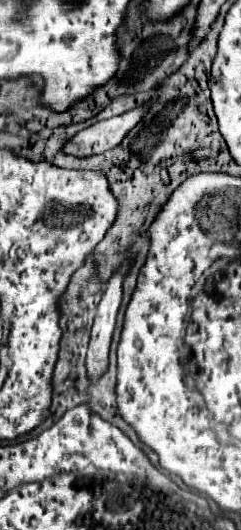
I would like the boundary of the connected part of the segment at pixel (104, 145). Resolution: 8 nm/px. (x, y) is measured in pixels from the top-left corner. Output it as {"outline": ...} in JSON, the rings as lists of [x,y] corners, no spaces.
{"outline":[[[143,103],[131,111],[125,111],[123,115],[103,119],[93,123],[91,127],[79,131],[67,145],[65,153],[71,153],[75,157],[87,157],[95,153],[105,153],[119,145],[123,137],[141,121],[145,111],[149,109],[151,103]]]}

